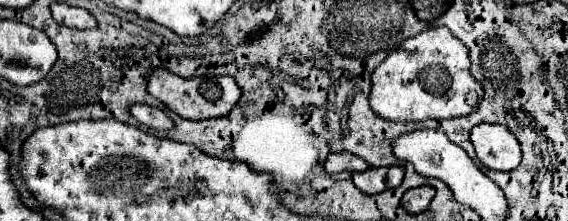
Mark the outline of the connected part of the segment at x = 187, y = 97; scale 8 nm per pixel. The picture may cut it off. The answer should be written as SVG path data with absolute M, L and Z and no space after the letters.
M157 69L155 73L149 75L149 85L147 91L159 99L167 109L175 111L179 117L185 119L213 119L213 117L223 117L227 115L239 101L241 89L237 87L235 79L225 75L225 77L191 77L183 79L177 77L165 69Z

